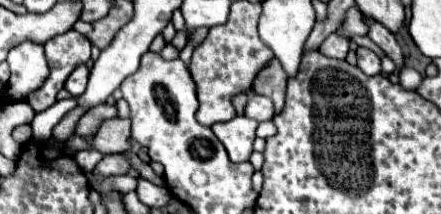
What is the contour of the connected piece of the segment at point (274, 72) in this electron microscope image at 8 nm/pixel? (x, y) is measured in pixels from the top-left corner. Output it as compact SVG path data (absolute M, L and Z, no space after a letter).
M272 59L254 79L254 85L252 85L252 93L258 93L258 95L264 95L264 97L270 97L276 105L276 111L280 111L284 107L284 93L286 93L286 81L288 81L288 75L286 71L282 69L280 61L278 59Z

